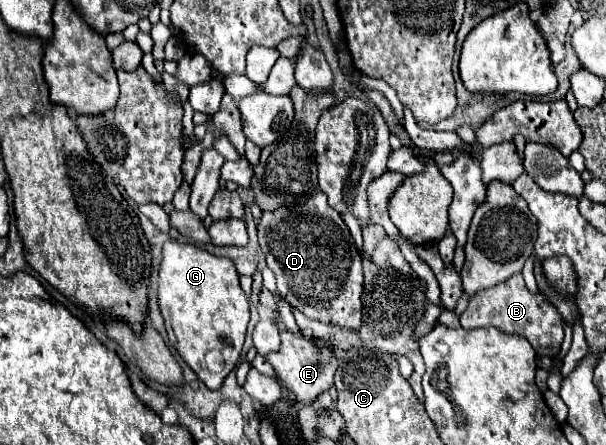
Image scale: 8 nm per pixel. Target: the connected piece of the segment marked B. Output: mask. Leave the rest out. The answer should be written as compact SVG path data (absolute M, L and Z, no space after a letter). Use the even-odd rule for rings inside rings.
M522 274L510 276L506 282L498 284L496 288L486 288L486 290L476 292L470 298L468 308L460 316L460 324L462 328L468 328L468 330L482 328L482 326L494 326L506 334L520 334L534 346L536 354L550 356L550 358L558 356L560 344L562 344L560 340L564 336L562 316L558 314L558 310L542 294L532 296L524 284Z

